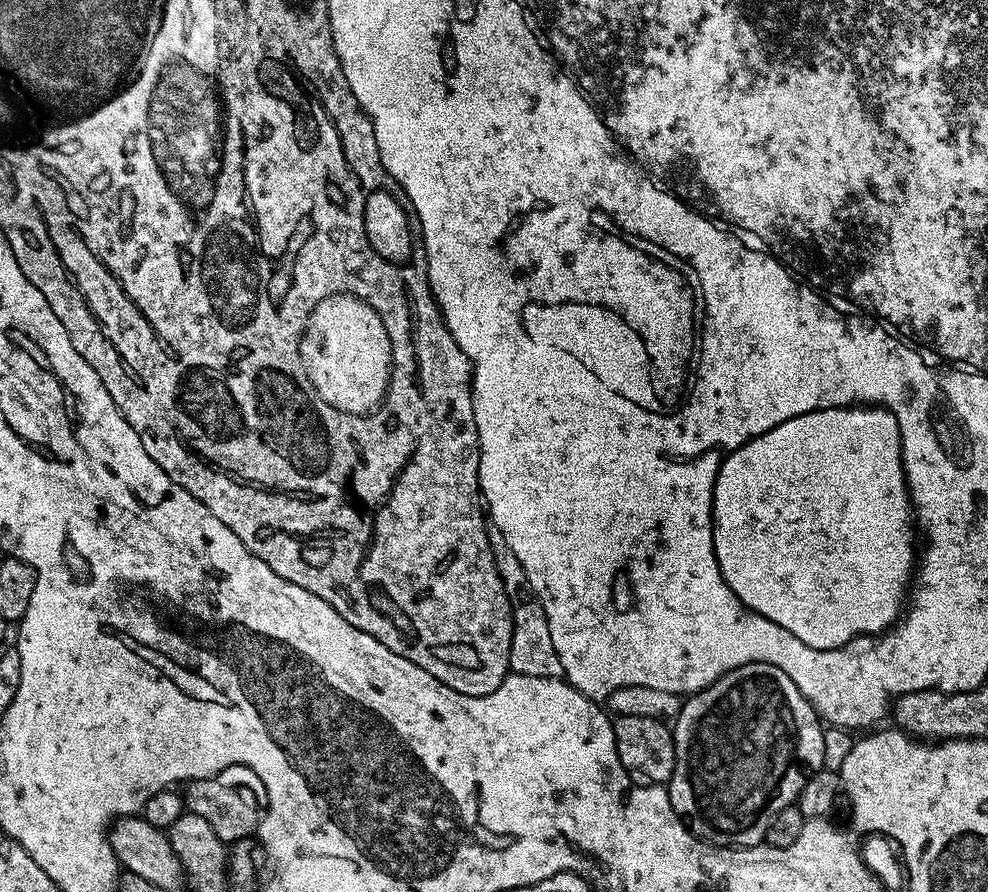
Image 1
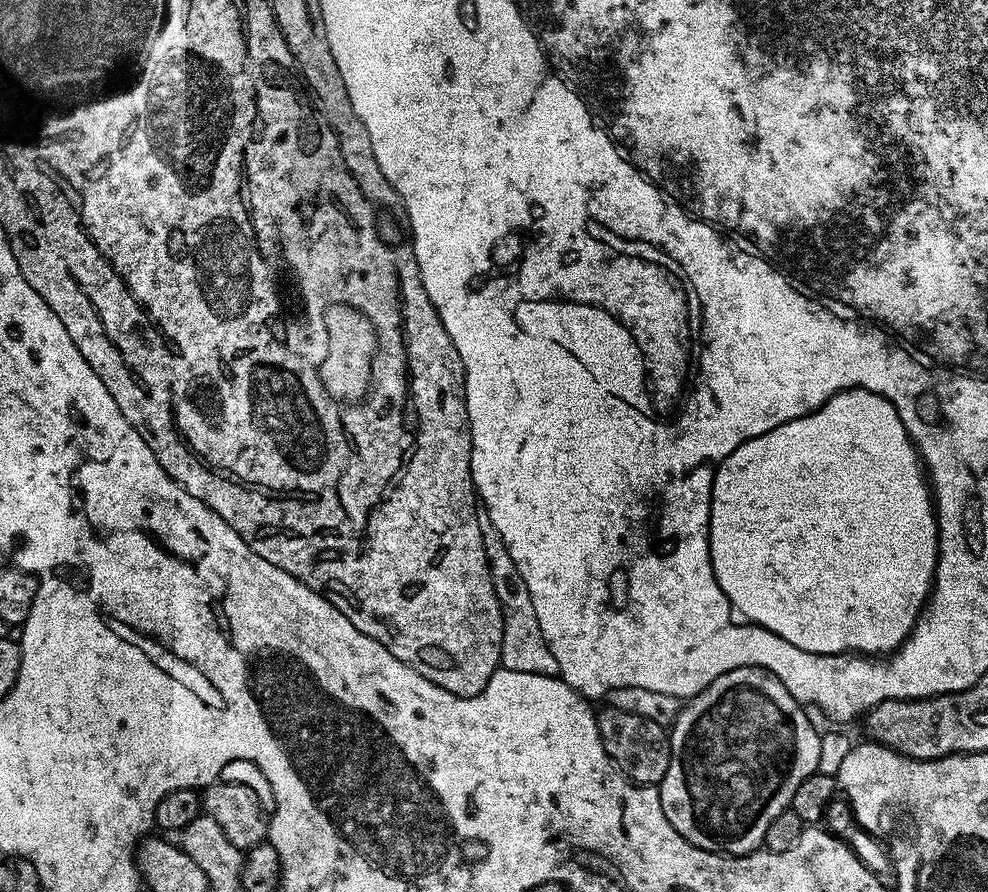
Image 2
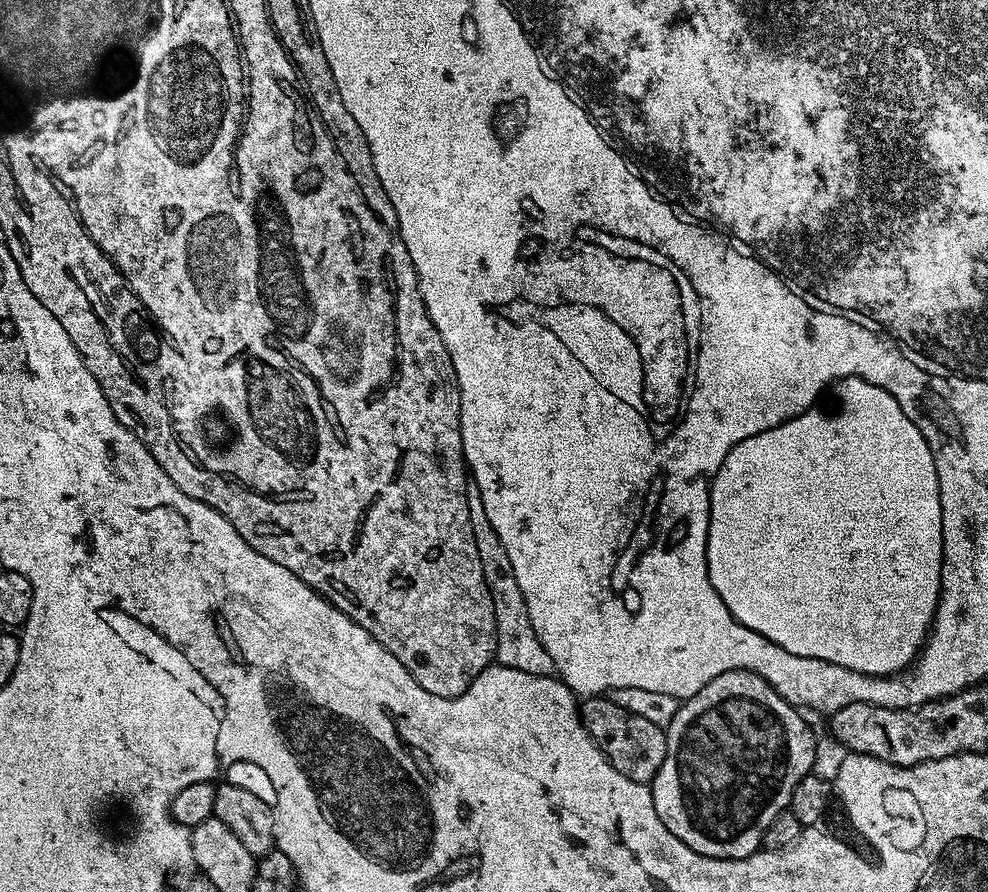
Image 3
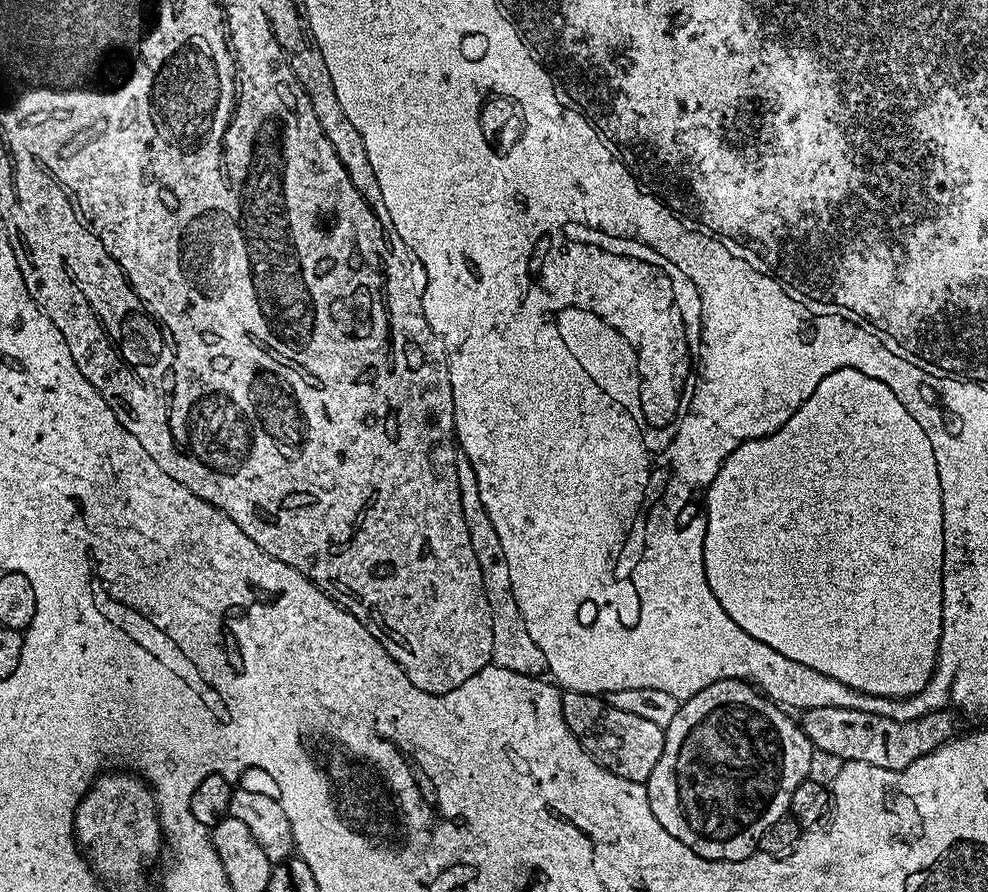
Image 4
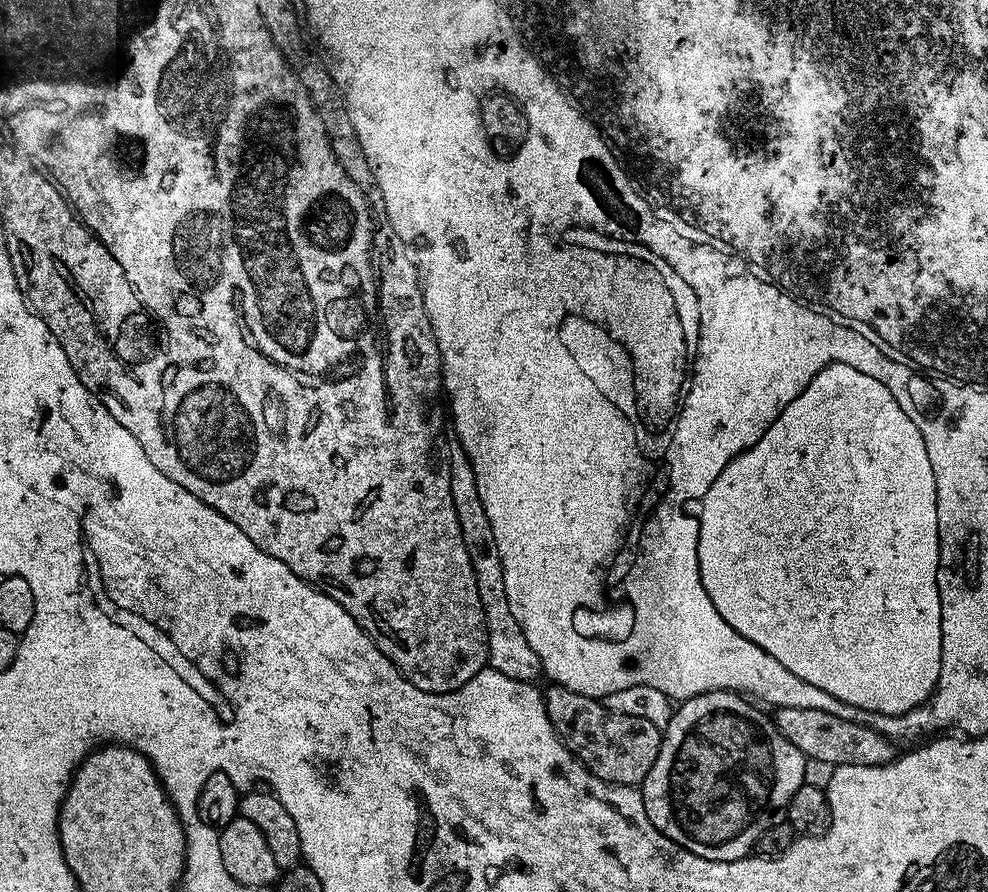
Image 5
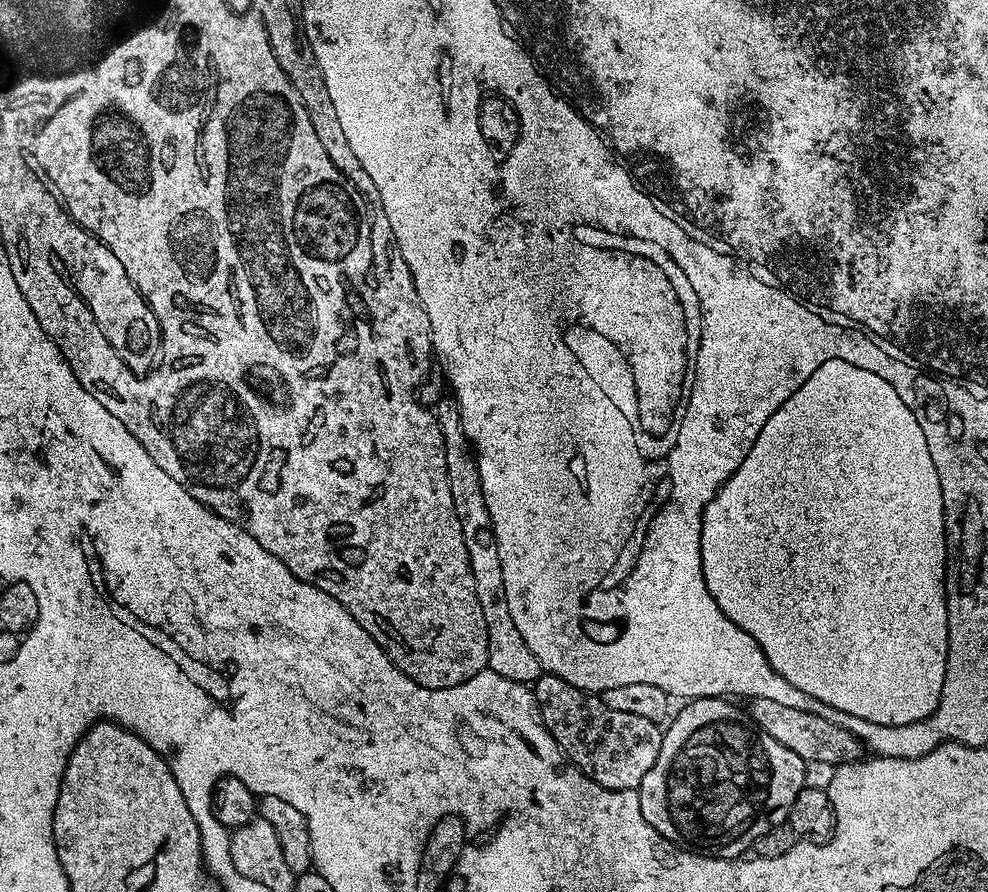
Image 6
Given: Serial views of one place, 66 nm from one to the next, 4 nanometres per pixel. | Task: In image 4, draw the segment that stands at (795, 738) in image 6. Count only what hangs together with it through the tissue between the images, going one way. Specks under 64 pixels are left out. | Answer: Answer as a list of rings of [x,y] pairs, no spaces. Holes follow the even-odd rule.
[[[830,706],[809,708],[798,723],[817,752],[834,754],[841,762],[870,762],[882,770],[902,770],[957,735],[956,720],[948,710],[931,712],[916,720],[876,720],[864,712],[832,712]]]

